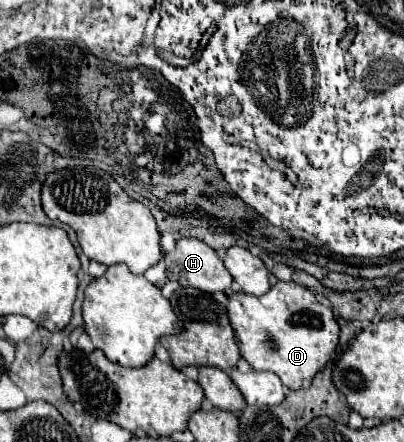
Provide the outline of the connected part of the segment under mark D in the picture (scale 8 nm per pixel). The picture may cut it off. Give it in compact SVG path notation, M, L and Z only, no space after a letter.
M274 280L268 294L262 296L230 292L226 310L242 358L254 370L278 374L290 390L302 388L302 380L312 380L336 350L340 328L332 310L320 304L314 292L300 284Z

